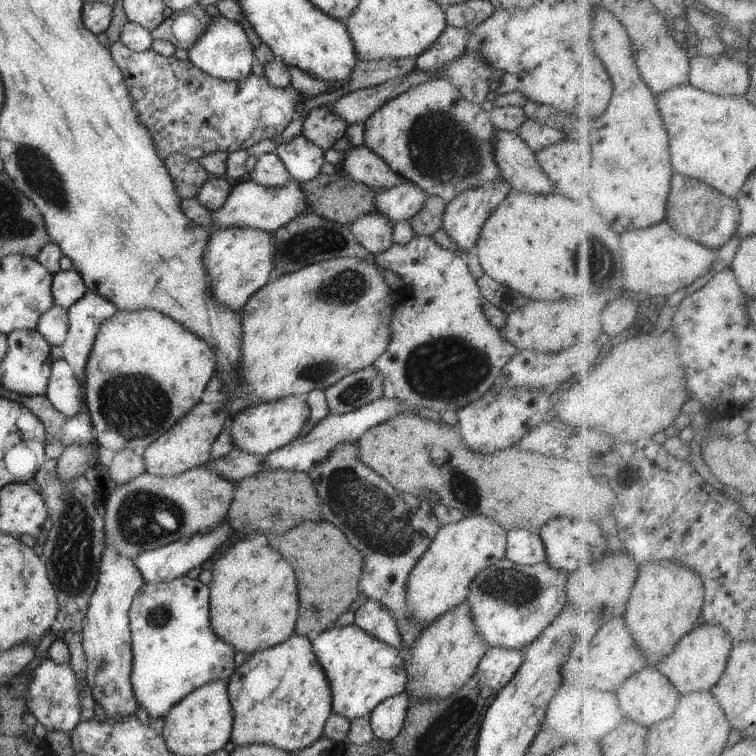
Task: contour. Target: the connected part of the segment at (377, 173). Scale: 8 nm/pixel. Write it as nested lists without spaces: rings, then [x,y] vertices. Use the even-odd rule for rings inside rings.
[[[353,146],[343,153],[342,166],[346,174],[356,182],[374,189],[388,189],[403,181],[399,174],[394,174],[388,164],[369,148]]]

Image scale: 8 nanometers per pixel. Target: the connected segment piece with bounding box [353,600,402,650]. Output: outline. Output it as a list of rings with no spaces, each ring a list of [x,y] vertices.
[[[366,600],[362,606],[354,612],[354,625],[362,628],[364,632],[372,635],[382,642],[386,642],[392,648],[402,650],[402,636],[398,630],[398,624],[388,608],[373,600]]]

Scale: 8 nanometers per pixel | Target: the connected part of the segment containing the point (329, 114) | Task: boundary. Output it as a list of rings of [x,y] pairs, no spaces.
[[[327,105],[316,106],[307,112],[301,134],[326,150],[346,135],[347,126],[347,122],[332,110],[328,110]]]

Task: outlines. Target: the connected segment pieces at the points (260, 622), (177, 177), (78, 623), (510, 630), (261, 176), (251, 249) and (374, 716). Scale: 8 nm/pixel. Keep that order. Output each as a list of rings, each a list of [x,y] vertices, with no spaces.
[[[236,537],[212,564],[210,626],[212,632],[244,654],[268,650],[292,636],[298,618],[298,582],[292,565],[270,546],[256,546],[250,538]]]
[[[176,153],[163,160],[176,186],[176,192],[182,199],[197,196],[200,187],[210,178],[210,175],[197,160]]]
[[[49,458],[44,462],[42,468],[34,474],[32,483],[40,488],[40,496],[47,506],[49,533],[43,545],[42,559],[58,599],[56,625],[58,630],[64,632],[62,640],[66,642],[71,656],[69,665],[74,670],[76,678],[80,680],[80,696],[82,696],[80,720],[92,720],[95,718],[96,702],[86,684],[87,662],[82,646],[82,620],[86,616],[90,597],[98,584],[98,568],[106,548],[104,538],[106,495],[111,493],[117,484],[110,478],[108,468],[102,464],[95,464],[82,476],[64,484],[58,478],[56,458]]]
[[[504,558],[485,568],[472,580],[467,596],[476,632],[491,648],[523,650],[564,610],[568,575],[546,561],[526,566]]]
[[[275,151],[259,156],[247,178],[266,188],[282,188],[293,179]]]
[[[238,226],[214,228],[211,230],[205,252],[204,264],[206,264],[210,294],[218,304],[234,312],[241,312],[248,299],[275,277],[274,233],[254,228],[238,228]]]
[[[404,691],[378,704],[368,715],[373,735],[384,742],[394,740],[403,729],[404,719],[411,702],[410,694]]]

